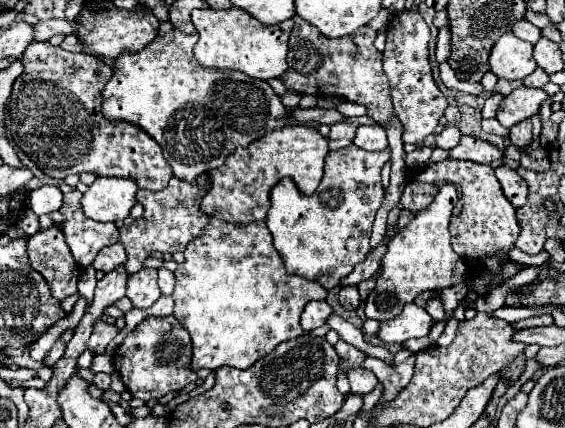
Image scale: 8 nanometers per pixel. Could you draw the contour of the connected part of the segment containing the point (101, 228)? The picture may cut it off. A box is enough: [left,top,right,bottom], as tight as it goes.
[60,189,118,267]

